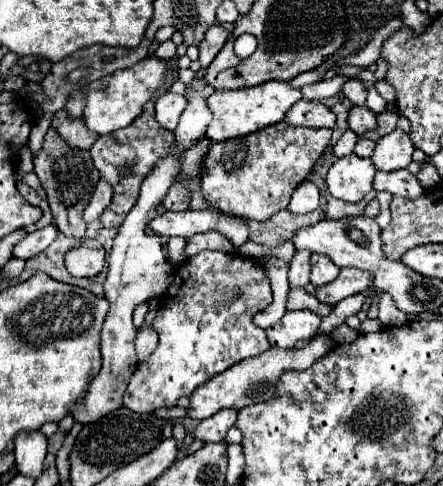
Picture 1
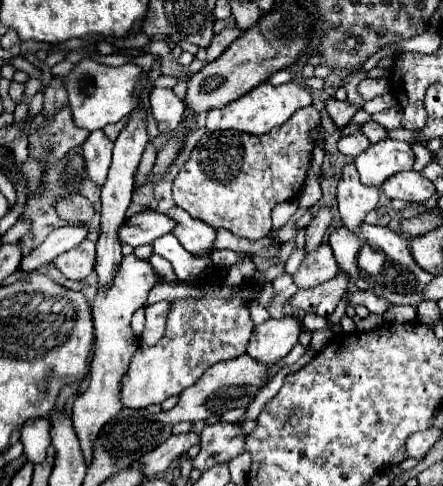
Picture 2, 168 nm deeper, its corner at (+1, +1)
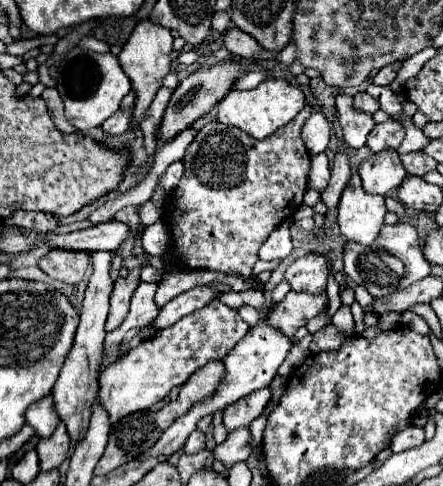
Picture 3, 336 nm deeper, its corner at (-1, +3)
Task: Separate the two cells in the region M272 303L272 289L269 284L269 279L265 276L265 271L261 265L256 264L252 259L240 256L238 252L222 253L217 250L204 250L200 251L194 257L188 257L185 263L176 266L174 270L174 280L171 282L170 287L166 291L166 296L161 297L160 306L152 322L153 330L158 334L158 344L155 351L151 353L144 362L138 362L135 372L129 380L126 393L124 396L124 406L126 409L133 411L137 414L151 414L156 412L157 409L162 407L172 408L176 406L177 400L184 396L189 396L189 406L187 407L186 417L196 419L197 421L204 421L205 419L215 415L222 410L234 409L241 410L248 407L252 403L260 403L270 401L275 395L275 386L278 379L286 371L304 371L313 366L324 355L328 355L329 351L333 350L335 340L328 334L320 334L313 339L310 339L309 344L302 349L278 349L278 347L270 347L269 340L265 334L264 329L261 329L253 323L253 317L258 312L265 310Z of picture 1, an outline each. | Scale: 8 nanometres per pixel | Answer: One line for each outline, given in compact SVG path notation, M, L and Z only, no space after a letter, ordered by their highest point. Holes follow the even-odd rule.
M204 250L194 257L188 257L185 263L175 267L174 280L168 287L166 296L161 297L155 320L152 322L159 341L151 356L144 362L138 362L124 396L125 408L137 414L151 414L162 407L175 407L179 398L192 395L196 387L208 382L214 375L268 351L269 340L264 329L253 323L253 317L271 303L272 289L269 279L265 276L263 267L252 259L240 256L238 252L222 253L217 250Z
M320 334L310 339L309 344L302 349L278 349L270 347L268 351L260 356L247 358L244 362L236 363L229 370L225 370L219 375L214 375L208 382L196 387L196 391L189 396L189 406L186 417L204 421L222 410L241 410L252 403L270 401L275 395L275 386L278 379L286 371L304 371L313 366L324 355L328 355L333 350L335 340L328 334Z

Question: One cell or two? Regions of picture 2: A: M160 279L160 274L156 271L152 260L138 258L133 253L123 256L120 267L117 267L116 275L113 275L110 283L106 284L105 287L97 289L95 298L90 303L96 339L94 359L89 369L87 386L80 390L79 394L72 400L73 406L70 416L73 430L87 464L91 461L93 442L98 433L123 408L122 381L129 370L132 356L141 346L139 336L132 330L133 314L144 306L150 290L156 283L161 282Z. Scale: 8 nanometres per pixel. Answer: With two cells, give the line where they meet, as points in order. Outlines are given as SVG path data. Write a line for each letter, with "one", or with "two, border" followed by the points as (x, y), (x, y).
A: one

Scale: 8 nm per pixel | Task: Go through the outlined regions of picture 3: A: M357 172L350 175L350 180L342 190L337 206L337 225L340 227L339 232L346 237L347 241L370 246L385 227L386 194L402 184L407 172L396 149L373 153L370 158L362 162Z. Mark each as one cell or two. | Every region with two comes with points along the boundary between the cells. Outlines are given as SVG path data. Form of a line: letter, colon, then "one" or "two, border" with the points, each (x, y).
A: two, border (358, 173), (361, 188), (364, 191), (384, 197)

